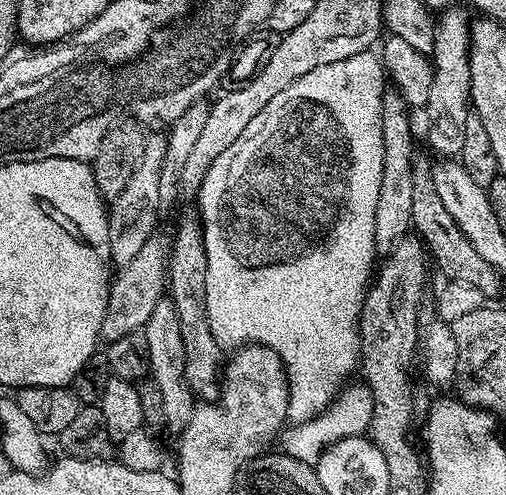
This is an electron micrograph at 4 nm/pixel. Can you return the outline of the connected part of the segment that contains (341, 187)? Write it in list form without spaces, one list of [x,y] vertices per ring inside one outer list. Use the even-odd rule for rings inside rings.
[[[375,51],[349,55],[349,59],[341,59],[337,63],[329,63],[325,67],[317,67],[313,71],[309,71],[309,75],[305,75],[301,79],[294,81],[289,87],[285,87],[285,91],[281,91],[281,95],[273,95],[273,99],[269,99],[267,106],[257,115],[253,115],[253,119],[245,127],[245,131],[241,131],[239,138],[229,148],[217,155],[213,167],[209,167],[209,171],[205,175],[203,186],[197,191],[197,197],[199,197],[197,209],[201,214],[203,222],[203,246],[207,252],[207,286],[205,287],[205,295],[207,296],[207,310],[209,311],[209,327],[213,327],[213,335],[217,339],[219,346],[224,350],[234,351],[246,344],[258,344],[268,346],[281,358],[283,367],[287,373],[287,386],[290,388],[288,418],[295,423],[308,421],[323,412],[342,390],[345,377],[351,374],[354,368],[355,370],[358,368],[361,359],[359,355],[360,313],[363,310],[363,301],[366,297],[369,278],[372,276],[373,266],[377,261],[375,251],[375,220],[377,219],[377,199],[381,195],[381,167],[383,166],[383,156],[385,155],[385,147],[383,146],[383,95],[385,86],[383,86],[383,81],[385,85],[383,62],[380,54]]]

